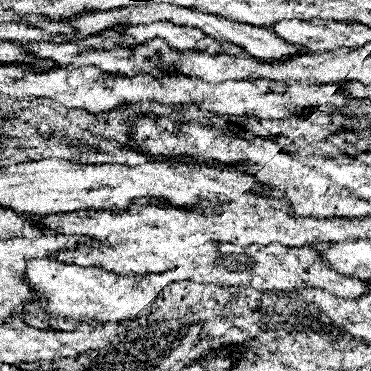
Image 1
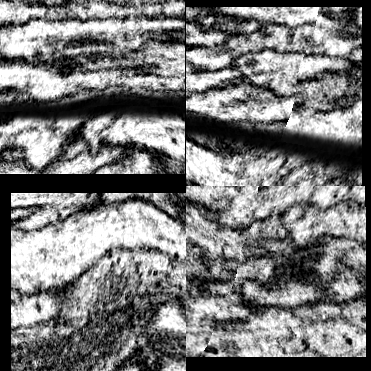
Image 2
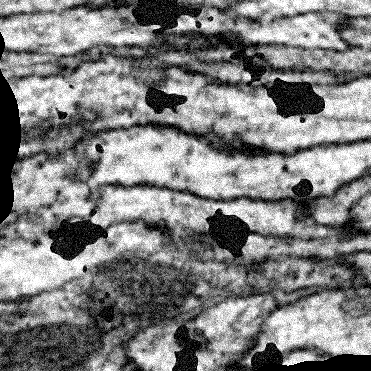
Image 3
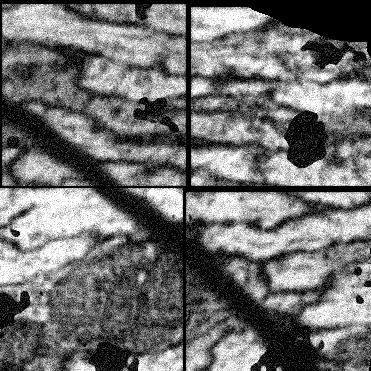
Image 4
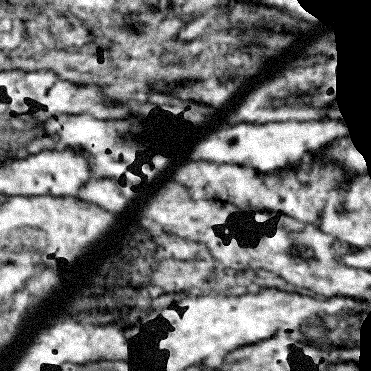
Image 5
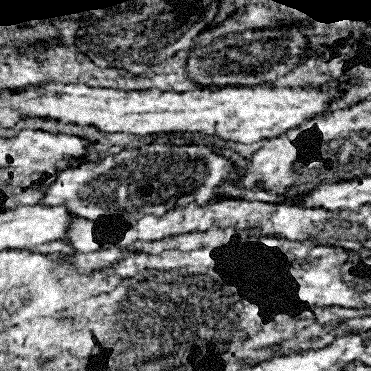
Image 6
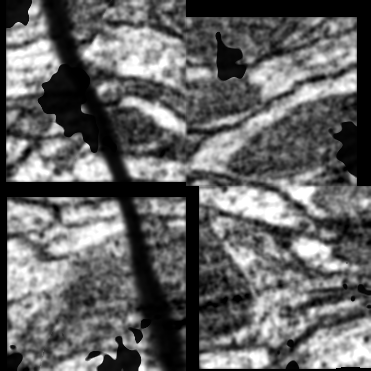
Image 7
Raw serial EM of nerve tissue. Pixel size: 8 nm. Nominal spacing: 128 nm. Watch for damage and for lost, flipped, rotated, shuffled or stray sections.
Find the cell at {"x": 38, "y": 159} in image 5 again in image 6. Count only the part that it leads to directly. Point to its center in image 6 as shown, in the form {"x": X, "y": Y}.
{"x": 18, "y": 227}

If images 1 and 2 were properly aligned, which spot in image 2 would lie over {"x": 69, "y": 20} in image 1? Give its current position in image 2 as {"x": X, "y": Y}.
{"x": 52, "y": 8}

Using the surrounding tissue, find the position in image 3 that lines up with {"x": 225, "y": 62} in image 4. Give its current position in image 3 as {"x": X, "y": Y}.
{"x": 261, "y": 8}

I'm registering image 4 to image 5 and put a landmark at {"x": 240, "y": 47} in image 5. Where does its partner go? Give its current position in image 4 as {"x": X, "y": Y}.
{"x": 221, "y": 78}

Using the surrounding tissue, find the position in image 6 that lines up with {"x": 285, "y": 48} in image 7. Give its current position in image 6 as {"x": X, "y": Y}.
{"x": 301, "y": 76}

